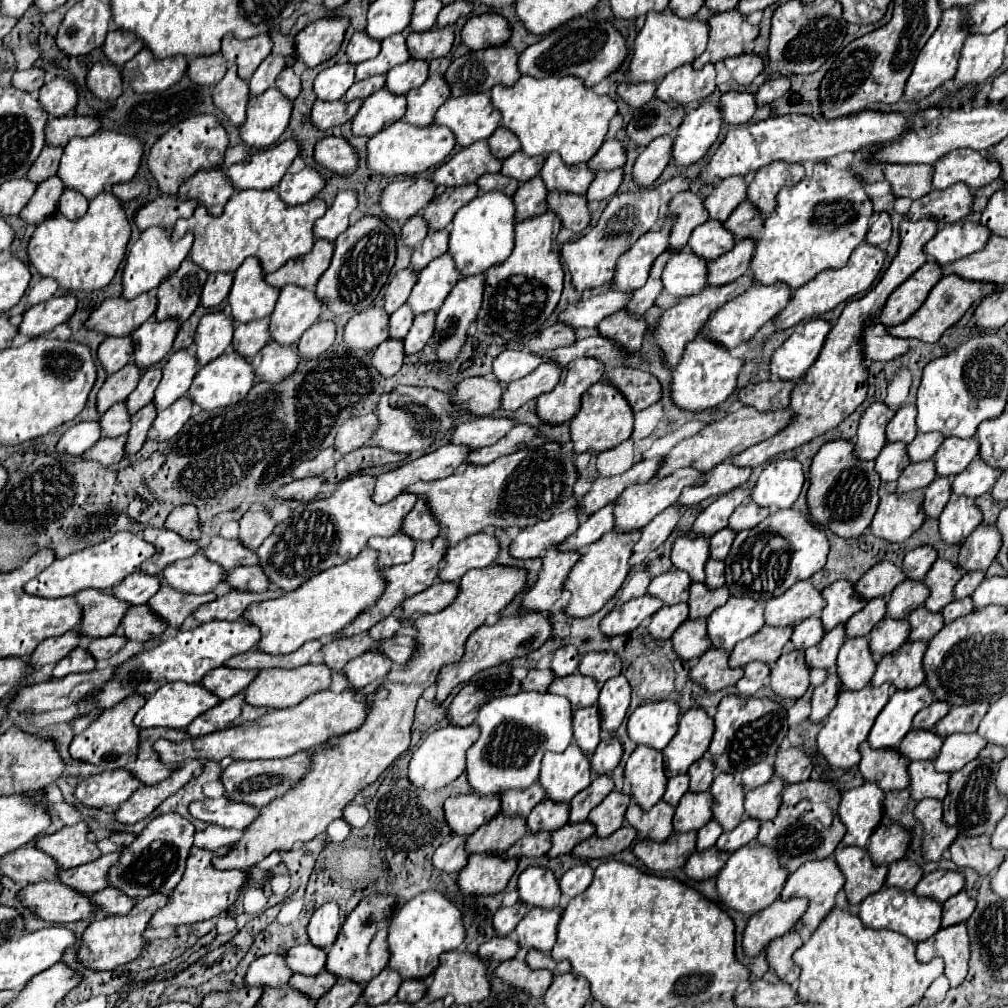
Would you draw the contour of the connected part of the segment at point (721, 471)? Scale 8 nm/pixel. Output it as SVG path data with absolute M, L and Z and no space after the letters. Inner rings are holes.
M725 461L725 463L717 465L715 469L711 469L709 473L705 473L699 483L695 483L691 487L685 487L681 497L677 499L677 503L687 507L687 505L699 503L699 501L703 501L707 497L727 493L727 491L743 485L749 479L751 471L753 469L739 467L739 465L733 465L731 461Z

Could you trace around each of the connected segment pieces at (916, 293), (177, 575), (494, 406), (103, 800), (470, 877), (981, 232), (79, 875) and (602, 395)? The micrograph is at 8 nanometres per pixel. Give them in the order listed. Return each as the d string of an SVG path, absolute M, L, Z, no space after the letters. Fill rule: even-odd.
M927 261L921 269L917 269L891 297L887 299L887 305L883 307L883 313L873 319L873 323L885 323L885 325L899 325L907 321L927 299L929 291L935 287L935 283L943 277L941 267L935 265L935 261Z
M195 553L189 559L181 559L171 563L161 577L175 589L183 593L209 593L219 583L225 581L227 573L219 569L213 561L207 561L203 553Z
M471 377L463 379L455 393L453 403L461 411L471 411L479 417L487 417L499 409L499 397L503 395L505 385L499 385L493 377Z
M115 769L81 781L75 795L83 805L89 807L119 807L139 787L139 781L135 781L127 769Z
M497 853L471 855L467 865L457 875L457 887L463 895L501 893L515 873L517 859Z
M973 221L949 223L925 245L925 253L939 265L947 265L959 261L965 255L981 251L989 237L991 231L981 223Z
M109 853L103 855L87 865L79 865L79 867L71 867L71 869L63 869L59 873L59 881L85 893L97 893L99 889L107 887L107 869L111 869L111 865L115 865L115 859L119 859L119 853Z
M597 381L587 389L587 393L581 399L579 413L571 419L571 439L577 453L589 447L601 453L627 441L633 433L633 425L635 425L635 413L631 413L631 405L623 401L623 395L619 393L619 389L609 389L609 385L603 385L603 381Z

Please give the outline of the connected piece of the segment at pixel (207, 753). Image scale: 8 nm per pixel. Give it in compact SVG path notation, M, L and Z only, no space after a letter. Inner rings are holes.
M345 689L341 693L335 691L319 691L295 707L289 709L273 709L265 717L259 717L247 725L215 731L211 735L185 739L181 743L173 743L167 739L159 739L155 743L155 751L159 751L163 763L179 763L185 759L215 759L221 761L227 755L235 759L275 759L289 757L303 749L311 749L315 745L323 745L329 739L337 739L345 733L351 733L363 725L367 719L369 703L367 699L357 701L357 691Z

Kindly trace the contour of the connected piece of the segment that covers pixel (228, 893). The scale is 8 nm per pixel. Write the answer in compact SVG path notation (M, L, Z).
M225 845L219 847L215 851L203 849L203 847L191 847L189 859L187 859L187 869L183 873L183 879L179 881L179 885L173 889L171 893L171 901L159 909L149 927L163 927L163 925L185 925L185 923L197 923L197 921L205 921L211 919L219 913L223 913L225 909L229 909L245 883L249 883L251 875L249 871L241 871L241 869L227 869L227 871L219 871L213 867L213 857L225 857L233 847Z

